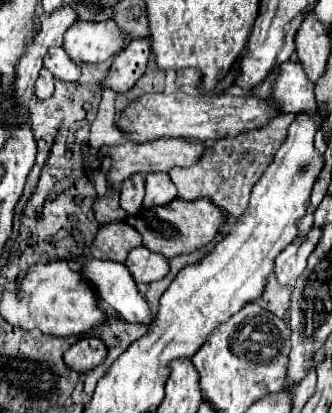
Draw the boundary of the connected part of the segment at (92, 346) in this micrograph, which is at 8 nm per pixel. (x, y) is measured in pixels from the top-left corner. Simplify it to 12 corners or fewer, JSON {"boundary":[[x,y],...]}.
{"boundary":[[97,337],[79,339],[63,355],[75,371],[103,363],[107,347]]}

